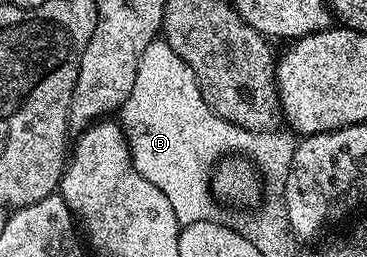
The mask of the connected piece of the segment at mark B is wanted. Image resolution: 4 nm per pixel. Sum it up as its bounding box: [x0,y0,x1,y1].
[117,38,297,226]

